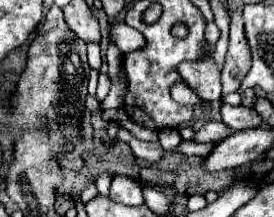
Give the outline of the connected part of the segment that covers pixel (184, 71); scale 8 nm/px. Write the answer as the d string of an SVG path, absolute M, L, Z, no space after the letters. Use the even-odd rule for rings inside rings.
M213 58L203 60L185 60L175 68L183 80L191 86L191 90L205 102L215 102L221 98L221 82L219 68Z

